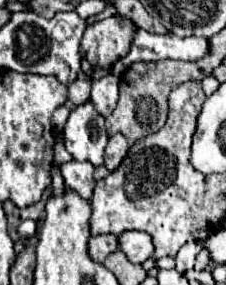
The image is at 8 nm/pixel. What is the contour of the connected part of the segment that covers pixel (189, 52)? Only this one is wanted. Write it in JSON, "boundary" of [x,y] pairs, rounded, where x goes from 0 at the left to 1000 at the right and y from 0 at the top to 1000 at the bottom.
{"boundary":[[[637,102],[593,109],[575,186],[496,235],[496,256],[540,263],[566,228],[593,214],[708,214],[708,207],[805,207],[867,214],[920,186],[920,137],[823,130],[796,137],[779,123],[681,123]]]}

